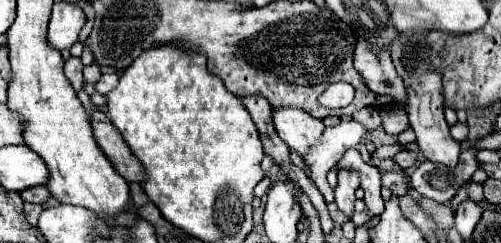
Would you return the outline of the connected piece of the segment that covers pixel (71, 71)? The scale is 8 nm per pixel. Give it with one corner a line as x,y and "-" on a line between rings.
69,57
65,61
65,75
71,81
75,91
83,89
83,63
79,57

